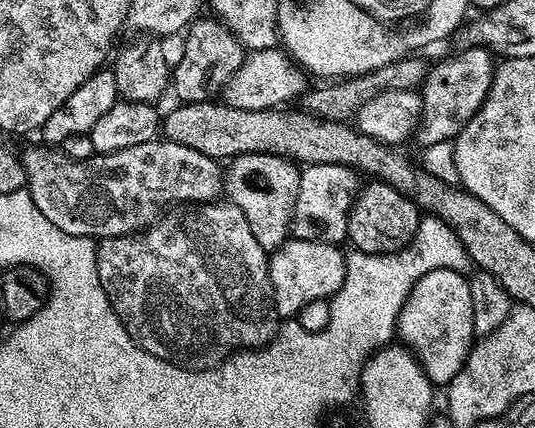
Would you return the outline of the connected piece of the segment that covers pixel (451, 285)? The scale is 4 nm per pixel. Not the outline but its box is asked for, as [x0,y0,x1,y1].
[396,269,475,387]

